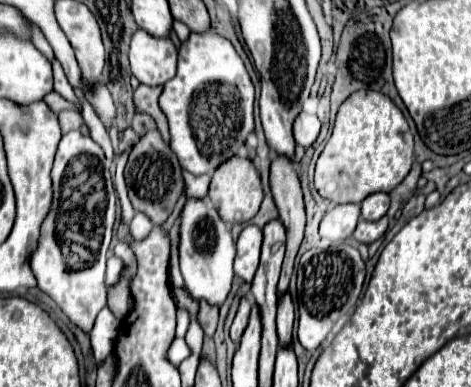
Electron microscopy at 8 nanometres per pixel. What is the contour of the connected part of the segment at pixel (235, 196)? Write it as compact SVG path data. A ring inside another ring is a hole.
M238 155L234 159L228 159L226 163L222 163L222 167L218 167L218 171L212 173L208 197L210 197L210 201L214 203L214 207L218 209L218 213L222 215L222 219L228 225L232 225L232 223L248 223L258 213L260 203L264 199L258 169L254 167L254 163L250 159L242 159Z

